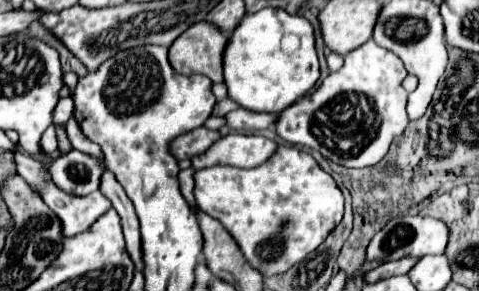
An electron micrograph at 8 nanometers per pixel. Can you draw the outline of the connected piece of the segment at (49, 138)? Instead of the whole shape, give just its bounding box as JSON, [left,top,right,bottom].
[39,125,57,153]

